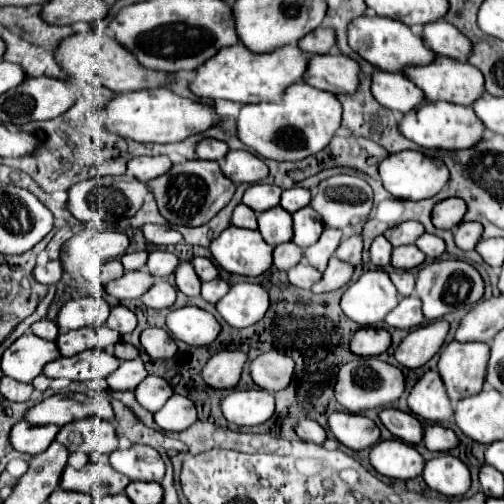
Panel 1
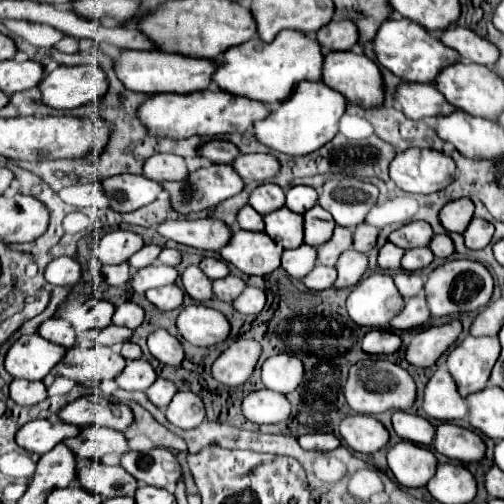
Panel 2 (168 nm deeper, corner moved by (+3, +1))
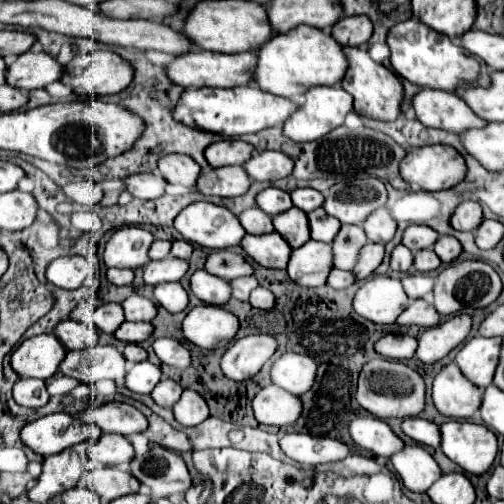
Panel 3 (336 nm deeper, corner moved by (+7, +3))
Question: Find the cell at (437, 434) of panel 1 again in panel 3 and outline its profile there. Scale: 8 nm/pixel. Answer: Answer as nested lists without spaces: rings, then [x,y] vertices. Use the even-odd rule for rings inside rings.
[[[447,422],[441,426],[441,450],[465,472],[485,474],[495,462],[499,444],[497,436],[473,422]]]

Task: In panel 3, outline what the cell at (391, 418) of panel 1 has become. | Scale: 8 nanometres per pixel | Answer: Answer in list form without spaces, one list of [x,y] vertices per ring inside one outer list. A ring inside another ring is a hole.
[[[405,418],[403,420],[403,432],[413,438],[415,442],[431,448],[439,448],[441,444],[441,430],[437,424],[423,420],[423,418]]]

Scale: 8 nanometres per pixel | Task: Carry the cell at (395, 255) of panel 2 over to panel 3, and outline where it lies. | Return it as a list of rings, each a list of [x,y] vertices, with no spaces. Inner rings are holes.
[[[399,244],[391,254],[391,268],[397,272],[409,272],[413,266],[413,254],[409,248]]]

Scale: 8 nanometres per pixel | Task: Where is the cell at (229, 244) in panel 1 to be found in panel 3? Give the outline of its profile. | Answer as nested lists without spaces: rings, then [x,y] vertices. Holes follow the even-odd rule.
[[[279,232],[261,234],[261,236],[247,234],[241,246],[245,248],[251,260],[255,260],[265,268],[287,268],[289,256],[293,252],[289,242],[285,242],[285,238]]]

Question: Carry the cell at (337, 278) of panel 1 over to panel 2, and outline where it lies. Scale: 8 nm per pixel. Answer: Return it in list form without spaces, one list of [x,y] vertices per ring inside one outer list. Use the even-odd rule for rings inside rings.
[[[347,250],[345,254],[341,254],[341,258],[337,260],[337,280],[333,282],[335,288],[345,288],[345,286],[355,286],[361,276],[367,270],[367,254],[355,252],[355,250]]]

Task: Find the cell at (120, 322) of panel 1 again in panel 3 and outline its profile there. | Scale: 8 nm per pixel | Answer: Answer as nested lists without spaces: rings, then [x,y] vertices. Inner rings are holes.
[[[135,292],[123,302],[123,310],[125,320],[131,322],[151,322],[157,316],[157,306],[149,298],[143,298]]]

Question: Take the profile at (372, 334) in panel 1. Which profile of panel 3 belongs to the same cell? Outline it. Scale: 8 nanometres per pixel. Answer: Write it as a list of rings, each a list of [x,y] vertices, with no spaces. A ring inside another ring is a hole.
[[[387,334],[375,344],[375,350],[393,360],[411,360],[417,350],[417,338],[401,336],[401,334]]]

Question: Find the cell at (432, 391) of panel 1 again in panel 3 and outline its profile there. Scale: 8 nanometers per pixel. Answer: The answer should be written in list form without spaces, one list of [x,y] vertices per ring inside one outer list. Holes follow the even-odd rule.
[[[457,364],[445,366],[433,382],[433,402],[449,418],[471,418],[481,406],[481,392],[461,374]]]

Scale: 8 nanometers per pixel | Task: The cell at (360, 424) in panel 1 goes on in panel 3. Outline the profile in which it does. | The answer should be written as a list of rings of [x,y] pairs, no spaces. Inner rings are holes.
[[[373,416],[355,418],[349,432],[355,444],[383,458],[391,458],[393,452],[401,452],[401,448],[405,448],[403,440],[389,428],[389,424]]]

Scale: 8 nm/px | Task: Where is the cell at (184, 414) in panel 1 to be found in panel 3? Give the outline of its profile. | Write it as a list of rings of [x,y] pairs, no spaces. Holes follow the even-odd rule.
[[[183,390],[183,396],[173,406],[175,420],[183,426],[197,426],[209,416],[207,402],[193,390]]]

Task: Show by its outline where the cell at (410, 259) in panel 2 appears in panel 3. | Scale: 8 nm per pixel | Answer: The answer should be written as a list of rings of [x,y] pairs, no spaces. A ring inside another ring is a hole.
[[[417,250],[415,252],[415,262],[413,262],[413,270],[417,272],[433,272],[441,266],[443,262],[439,260],[439,256],[433,250]]]

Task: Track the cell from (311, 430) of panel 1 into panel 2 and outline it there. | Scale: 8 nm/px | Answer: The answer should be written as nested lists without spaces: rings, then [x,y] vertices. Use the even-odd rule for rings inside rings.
[[[309,432],[299,436],[299,444],[305,450],[335,450],[341,446],[339,438],[325,432]]]

